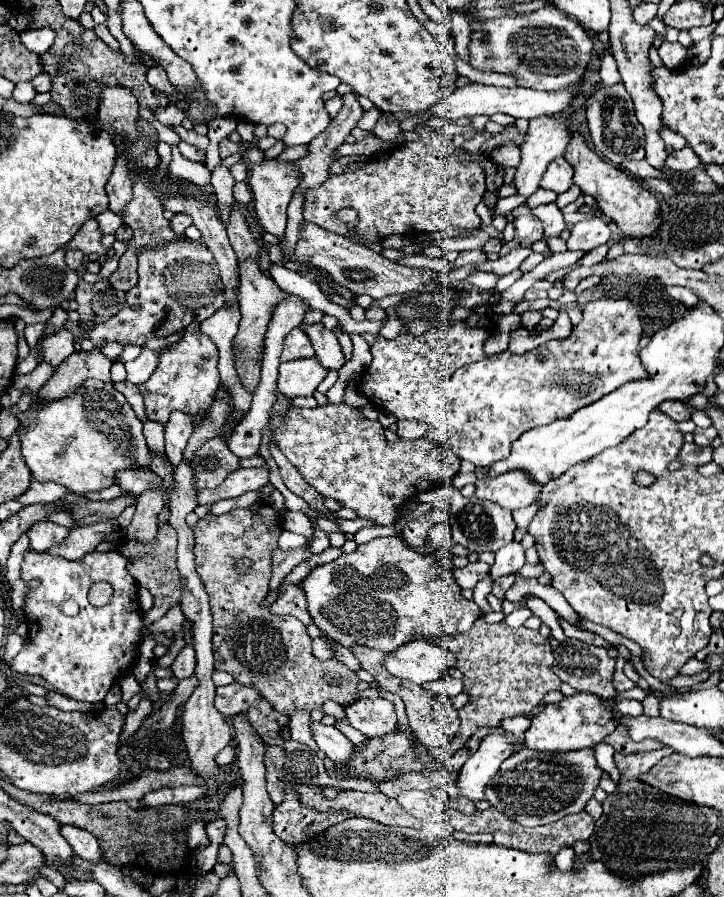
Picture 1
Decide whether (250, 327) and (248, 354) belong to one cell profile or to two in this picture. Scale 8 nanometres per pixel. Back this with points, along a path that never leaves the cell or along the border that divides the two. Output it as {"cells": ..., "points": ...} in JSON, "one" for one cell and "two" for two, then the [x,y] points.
{"cells":"one","points":[[250,341]]}

